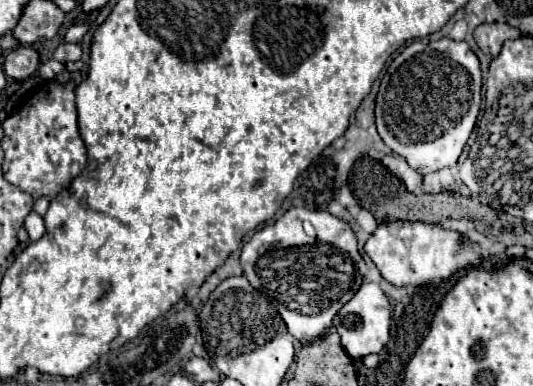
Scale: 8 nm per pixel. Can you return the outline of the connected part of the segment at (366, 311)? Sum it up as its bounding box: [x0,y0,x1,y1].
[333,281,391,359]

